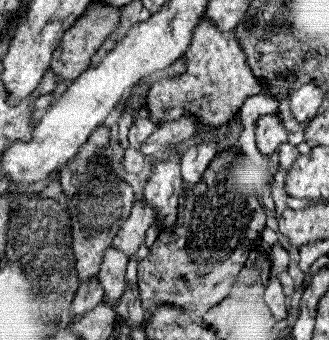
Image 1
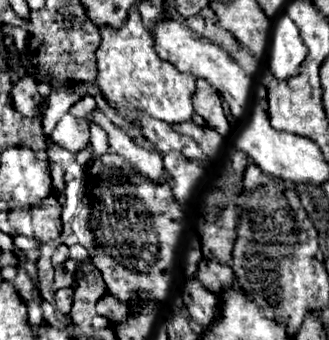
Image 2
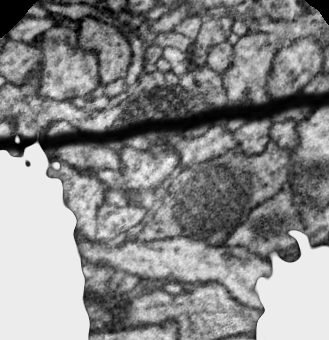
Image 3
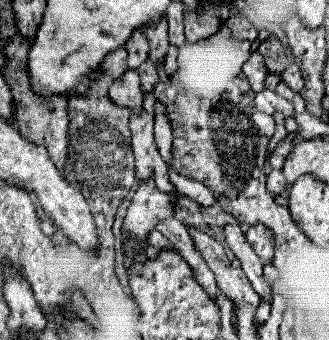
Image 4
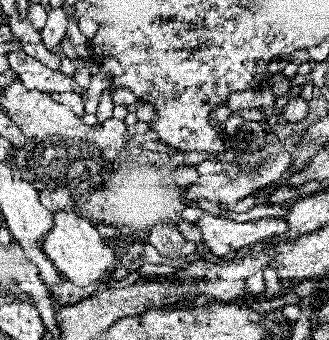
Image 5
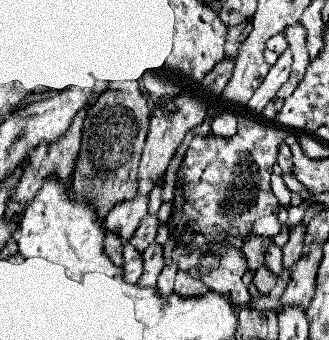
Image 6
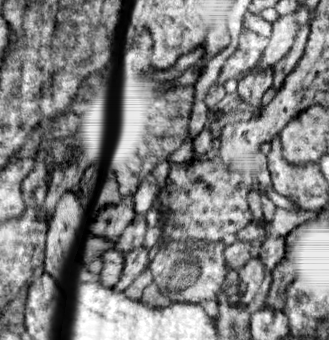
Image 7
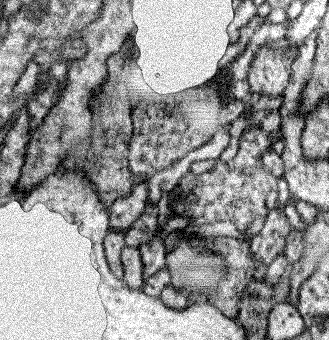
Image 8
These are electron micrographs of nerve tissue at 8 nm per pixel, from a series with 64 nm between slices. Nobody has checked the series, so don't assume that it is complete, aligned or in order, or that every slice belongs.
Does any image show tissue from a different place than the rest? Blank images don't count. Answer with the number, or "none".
5

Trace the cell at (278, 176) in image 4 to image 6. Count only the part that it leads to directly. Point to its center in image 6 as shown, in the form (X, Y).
(285, 162)

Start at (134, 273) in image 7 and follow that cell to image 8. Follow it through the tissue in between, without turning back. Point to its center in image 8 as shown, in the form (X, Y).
(154, 260)

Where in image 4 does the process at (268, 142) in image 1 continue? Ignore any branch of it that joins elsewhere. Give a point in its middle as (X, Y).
(261, 239)

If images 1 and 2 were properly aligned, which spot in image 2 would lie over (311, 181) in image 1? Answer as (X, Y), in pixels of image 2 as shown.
(30, 187)

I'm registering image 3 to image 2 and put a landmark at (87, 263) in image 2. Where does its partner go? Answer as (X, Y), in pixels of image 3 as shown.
(183, 66)

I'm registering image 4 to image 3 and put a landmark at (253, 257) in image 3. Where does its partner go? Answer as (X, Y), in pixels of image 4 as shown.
(32, 141)

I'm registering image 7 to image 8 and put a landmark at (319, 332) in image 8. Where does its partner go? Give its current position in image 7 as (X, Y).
(304, 328)

